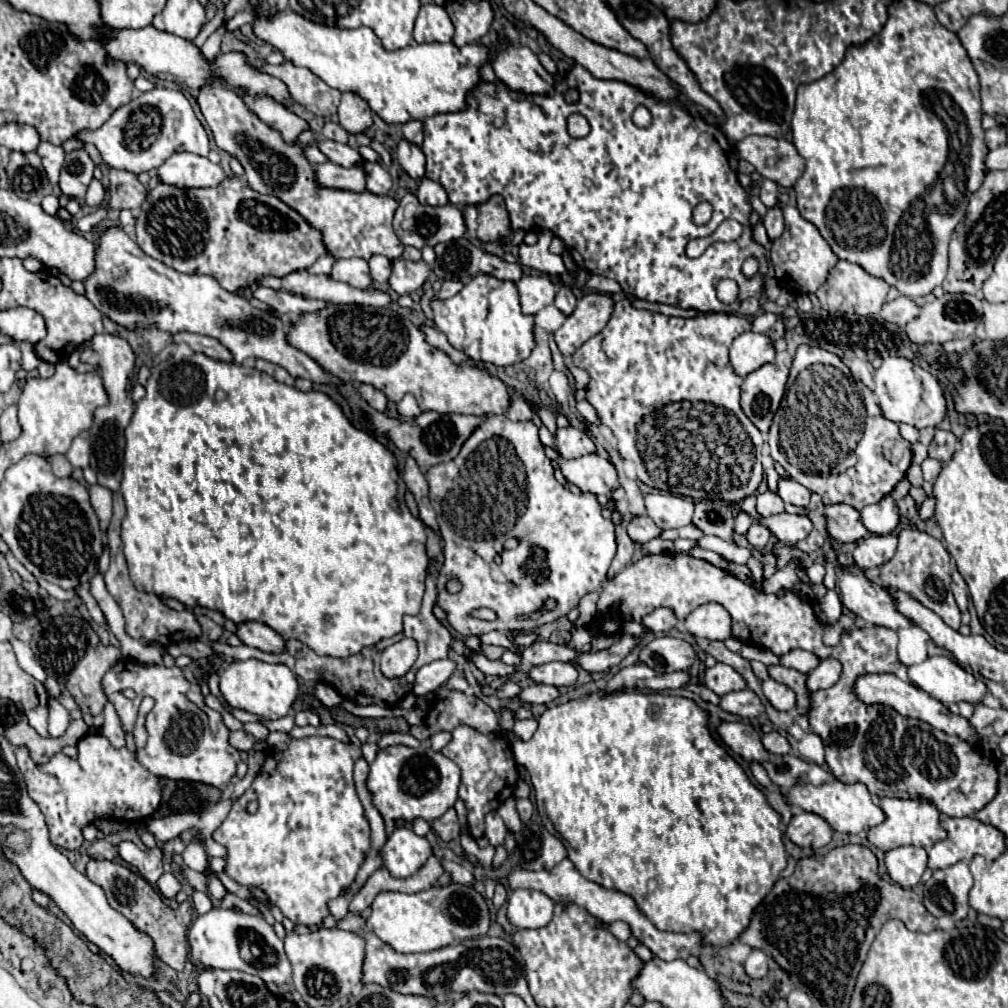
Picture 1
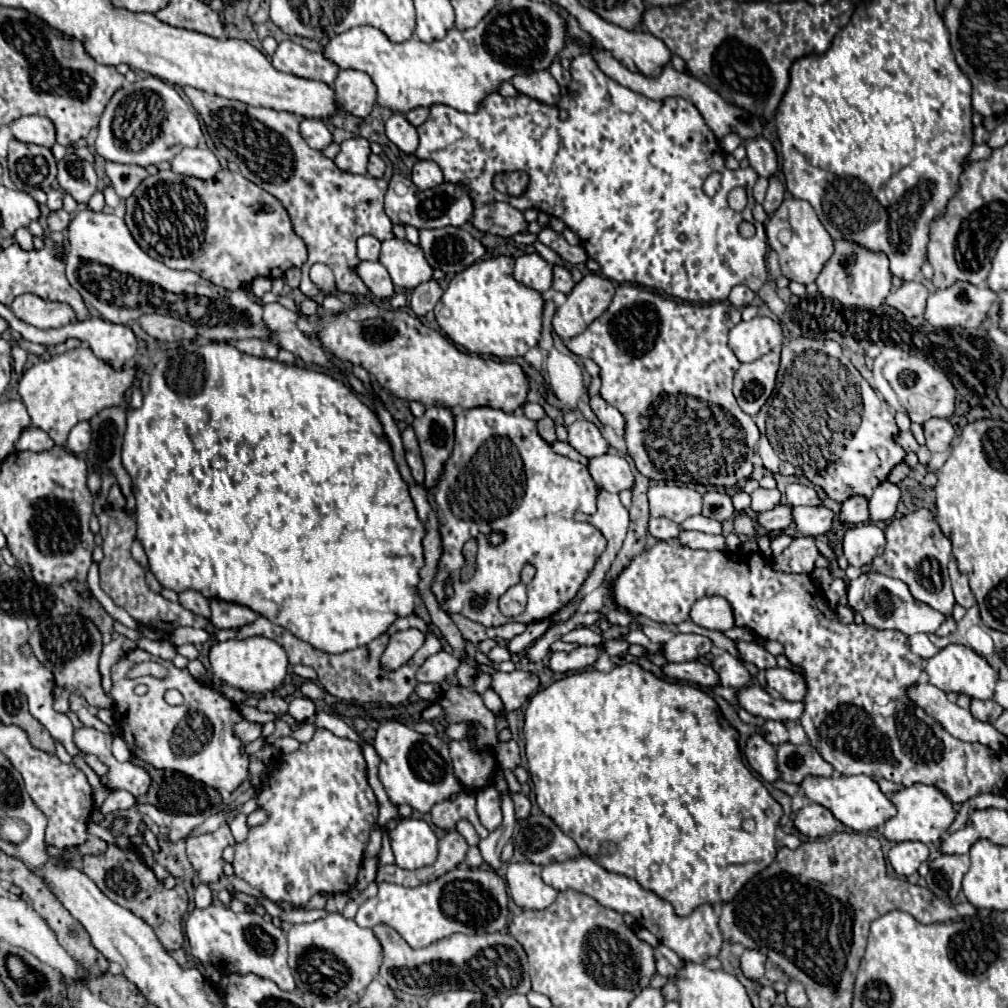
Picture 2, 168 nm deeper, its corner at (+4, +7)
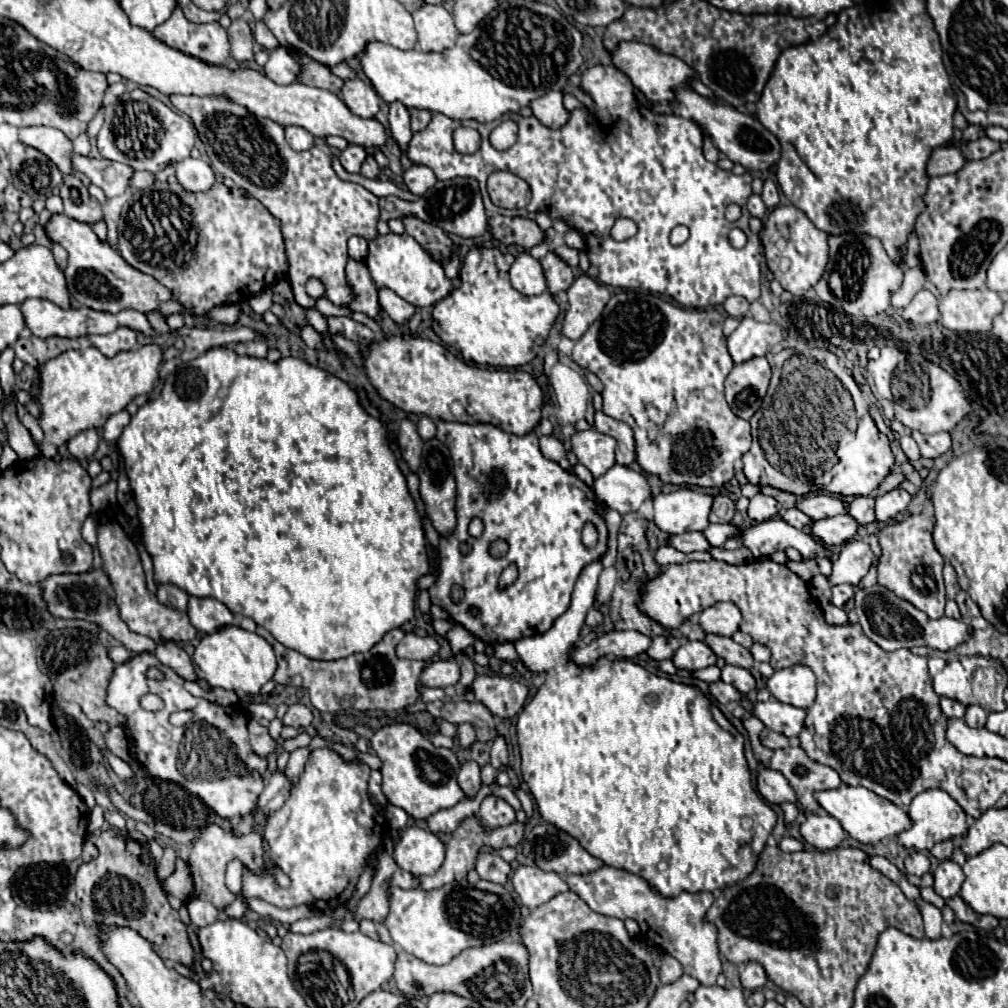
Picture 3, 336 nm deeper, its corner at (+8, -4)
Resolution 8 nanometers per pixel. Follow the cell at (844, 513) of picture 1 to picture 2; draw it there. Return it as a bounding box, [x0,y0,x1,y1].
[842,495,870,523]

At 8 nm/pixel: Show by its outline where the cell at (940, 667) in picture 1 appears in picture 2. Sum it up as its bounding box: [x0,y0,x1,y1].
[924,645,998,699]

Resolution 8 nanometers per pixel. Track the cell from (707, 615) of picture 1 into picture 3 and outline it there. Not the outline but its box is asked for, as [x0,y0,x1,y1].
[700,602,740,636]

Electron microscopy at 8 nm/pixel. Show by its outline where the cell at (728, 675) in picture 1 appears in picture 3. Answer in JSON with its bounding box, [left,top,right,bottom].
[720,664,756,694]

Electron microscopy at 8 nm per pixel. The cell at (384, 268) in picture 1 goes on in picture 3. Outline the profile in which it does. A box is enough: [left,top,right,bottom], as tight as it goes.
[348,236,368,262]

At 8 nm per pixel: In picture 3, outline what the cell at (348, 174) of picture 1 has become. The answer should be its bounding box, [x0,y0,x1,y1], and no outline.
[338,144,366,172]

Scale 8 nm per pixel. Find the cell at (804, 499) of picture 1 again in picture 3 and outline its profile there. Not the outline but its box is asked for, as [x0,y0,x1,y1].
[796,494,846,520]

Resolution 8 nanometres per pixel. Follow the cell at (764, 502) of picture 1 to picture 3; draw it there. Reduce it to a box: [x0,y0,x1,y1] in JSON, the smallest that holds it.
[748,494,778,522]

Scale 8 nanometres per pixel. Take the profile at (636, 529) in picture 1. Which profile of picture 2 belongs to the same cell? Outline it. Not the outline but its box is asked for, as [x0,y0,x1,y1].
[650,519,680,541]

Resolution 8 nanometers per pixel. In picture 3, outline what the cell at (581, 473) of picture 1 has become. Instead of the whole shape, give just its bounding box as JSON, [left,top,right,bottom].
[592,464,650,516]

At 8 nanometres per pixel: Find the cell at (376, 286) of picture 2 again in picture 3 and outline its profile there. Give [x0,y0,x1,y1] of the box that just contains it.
[378,288,416,322]

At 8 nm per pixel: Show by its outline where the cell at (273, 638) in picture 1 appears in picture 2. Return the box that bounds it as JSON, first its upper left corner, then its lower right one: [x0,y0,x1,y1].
[210,599,256,629]

